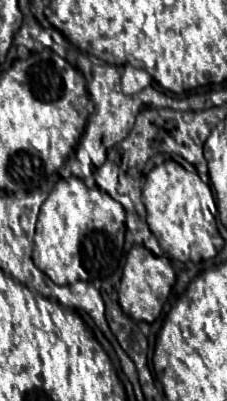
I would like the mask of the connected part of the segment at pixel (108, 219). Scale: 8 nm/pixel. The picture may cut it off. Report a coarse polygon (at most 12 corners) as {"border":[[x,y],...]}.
{"border":[[59,180],[33,262],[55,284],[105,280],[123,258],[125,210]]}

